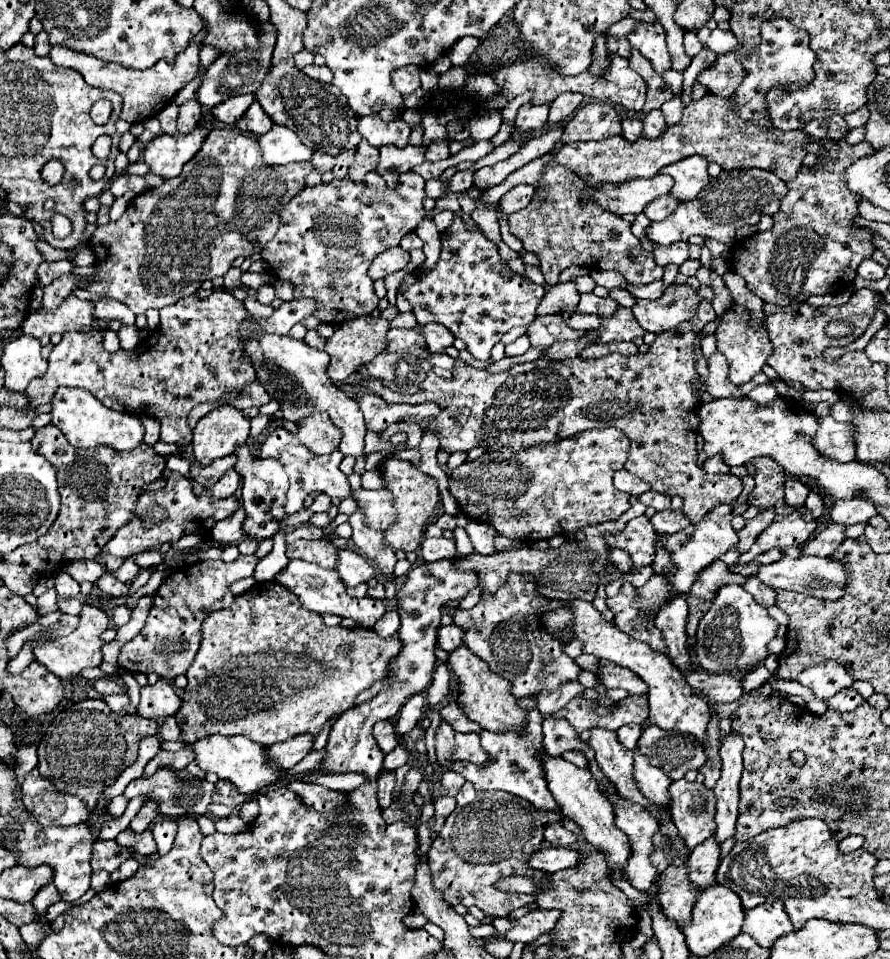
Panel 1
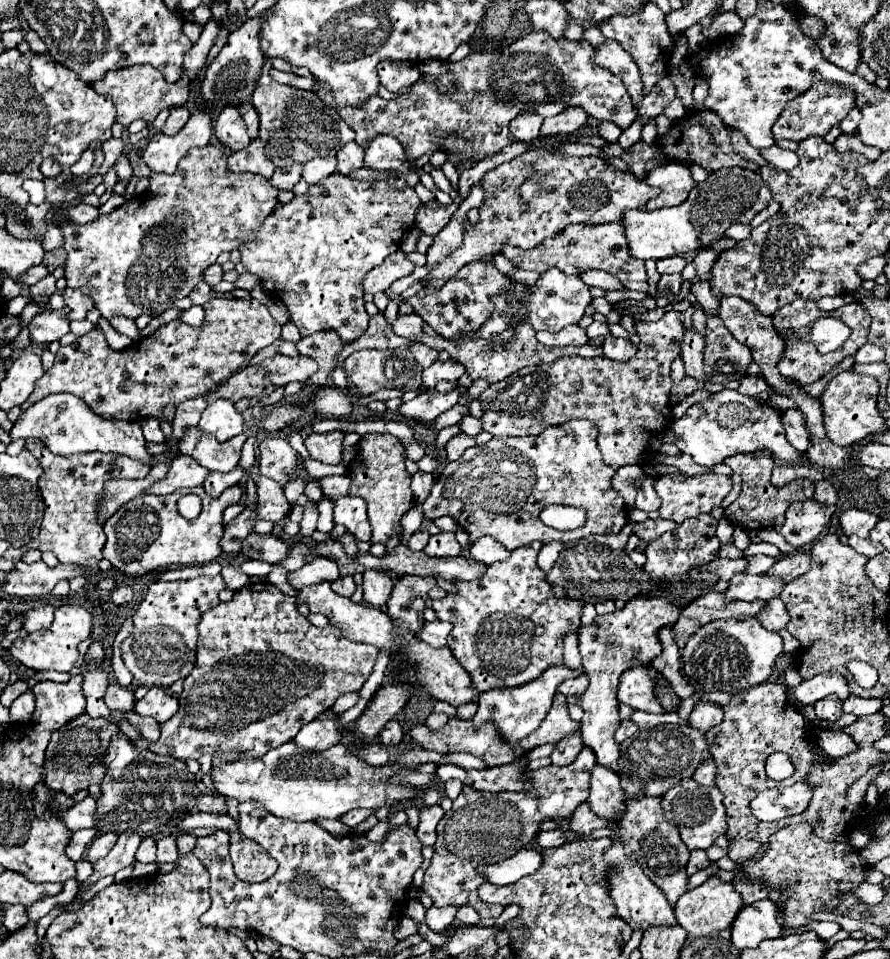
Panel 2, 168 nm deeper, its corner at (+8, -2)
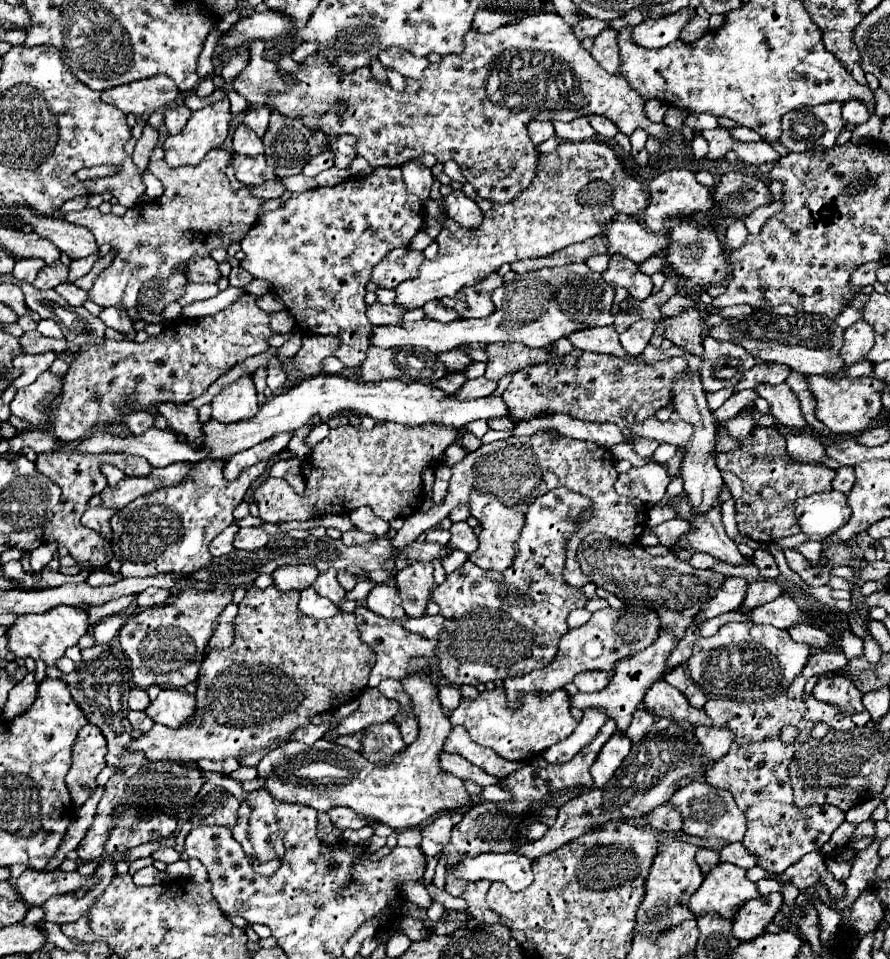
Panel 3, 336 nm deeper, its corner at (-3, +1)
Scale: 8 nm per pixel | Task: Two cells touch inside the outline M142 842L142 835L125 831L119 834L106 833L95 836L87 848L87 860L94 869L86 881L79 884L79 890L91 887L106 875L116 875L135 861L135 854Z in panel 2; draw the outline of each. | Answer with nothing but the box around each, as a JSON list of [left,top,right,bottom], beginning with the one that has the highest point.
[[79,831,142,890],[87,832,119,863]]

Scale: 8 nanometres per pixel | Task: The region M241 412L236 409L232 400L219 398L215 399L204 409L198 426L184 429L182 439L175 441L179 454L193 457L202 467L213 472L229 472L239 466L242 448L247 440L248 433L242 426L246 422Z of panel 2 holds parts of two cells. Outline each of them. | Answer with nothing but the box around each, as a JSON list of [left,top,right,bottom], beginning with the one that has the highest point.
[[198,399,246,442],[175,426,248,472]]

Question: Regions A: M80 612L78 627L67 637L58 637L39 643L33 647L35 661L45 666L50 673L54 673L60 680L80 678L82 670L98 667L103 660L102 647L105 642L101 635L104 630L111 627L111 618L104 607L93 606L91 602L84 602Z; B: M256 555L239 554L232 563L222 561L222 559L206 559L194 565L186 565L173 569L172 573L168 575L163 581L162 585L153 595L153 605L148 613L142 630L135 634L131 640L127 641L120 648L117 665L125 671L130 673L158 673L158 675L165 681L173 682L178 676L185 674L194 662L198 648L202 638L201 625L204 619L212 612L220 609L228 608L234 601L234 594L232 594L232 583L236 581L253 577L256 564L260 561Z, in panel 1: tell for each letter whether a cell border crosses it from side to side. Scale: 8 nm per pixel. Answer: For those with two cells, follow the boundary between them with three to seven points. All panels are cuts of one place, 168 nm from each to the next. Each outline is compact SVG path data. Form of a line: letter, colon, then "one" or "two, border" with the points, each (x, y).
A: one
B: one

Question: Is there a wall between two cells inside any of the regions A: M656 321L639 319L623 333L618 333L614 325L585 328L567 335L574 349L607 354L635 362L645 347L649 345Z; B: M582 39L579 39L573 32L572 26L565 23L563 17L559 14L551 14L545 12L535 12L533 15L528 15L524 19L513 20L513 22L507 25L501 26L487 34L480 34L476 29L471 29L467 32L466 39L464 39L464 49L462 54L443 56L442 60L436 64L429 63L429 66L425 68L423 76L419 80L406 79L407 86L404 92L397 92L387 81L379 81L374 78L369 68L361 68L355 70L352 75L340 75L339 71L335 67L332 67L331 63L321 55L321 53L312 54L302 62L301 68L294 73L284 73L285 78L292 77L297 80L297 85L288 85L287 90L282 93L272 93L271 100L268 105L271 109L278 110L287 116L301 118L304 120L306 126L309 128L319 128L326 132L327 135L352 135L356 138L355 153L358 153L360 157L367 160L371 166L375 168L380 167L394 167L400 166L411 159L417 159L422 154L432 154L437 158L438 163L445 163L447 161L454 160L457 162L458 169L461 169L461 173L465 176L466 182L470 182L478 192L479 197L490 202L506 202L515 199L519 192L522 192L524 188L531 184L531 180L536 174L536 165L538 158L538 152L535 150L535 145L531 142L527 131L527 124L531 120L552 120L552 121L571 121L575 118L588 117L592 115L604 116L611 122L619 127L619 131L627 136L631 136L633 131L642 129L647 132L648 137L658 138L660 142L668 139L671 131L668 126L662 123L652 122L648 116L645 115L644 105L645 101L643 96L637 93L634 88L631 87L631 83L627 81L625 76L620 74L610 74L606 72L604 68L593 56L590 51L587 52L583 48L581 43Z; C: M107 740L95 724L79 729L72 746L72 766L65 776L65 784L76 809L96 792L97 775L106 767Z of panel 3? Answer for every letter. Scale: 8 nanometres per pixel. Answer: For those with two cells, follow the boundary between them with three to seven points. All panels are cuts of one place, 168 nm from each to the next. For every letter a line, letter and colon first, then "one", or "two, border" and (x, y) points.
A: two, border (619, 333), (618, 342), (620, 346), (635, 359)
B: one
C: one

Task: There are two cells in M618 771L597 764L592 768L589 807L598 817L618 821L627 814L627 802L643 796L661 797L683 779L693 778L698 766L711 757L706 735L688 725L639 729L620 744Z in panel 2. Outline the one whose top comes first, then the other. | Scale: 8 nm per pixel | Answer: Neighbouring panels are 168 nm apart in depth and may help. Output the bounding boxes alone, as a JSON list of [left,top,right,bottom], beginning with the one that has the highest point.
[[618,725,711,802],[589,764,627,821]]

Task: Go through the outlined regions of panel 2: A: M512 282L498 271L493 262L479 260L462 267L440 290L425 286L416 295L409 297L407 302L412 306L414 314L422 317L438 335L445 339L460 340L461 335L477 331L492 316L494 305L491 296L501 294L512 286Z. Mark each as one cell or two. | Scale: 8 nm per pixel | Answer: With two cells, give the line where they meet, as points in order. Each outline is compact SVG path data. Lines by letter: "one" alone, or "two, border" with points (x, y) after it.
A: one

